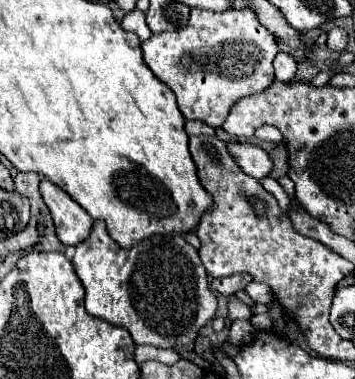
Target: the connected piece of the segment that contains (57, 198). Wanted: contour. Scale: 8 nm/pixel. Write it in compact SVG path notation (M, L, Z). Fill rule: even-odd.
M43 179L39 189L45 205L53 215L57 237L61 239L61 243L77 245L83 239L87 239L89 229L93 225L93 219L89 217L89 213L85 213L83 207L79 207L79 203L75 203L63 189L59 189L49 179Z

